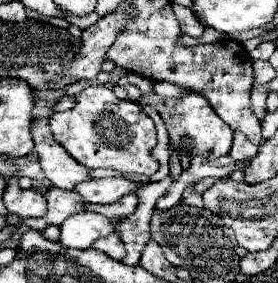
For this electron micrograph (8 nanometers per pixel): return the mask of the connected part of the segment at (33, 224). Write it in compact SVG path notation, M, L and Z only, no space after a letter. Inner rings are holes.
M51 187L47 195L47 205L49 211L45 217L24 219L24 225L31 229L45 229L45 225L61 225L69 215L87 211L87 205L83 197L79 197L79 193L63 191L57 187Z

